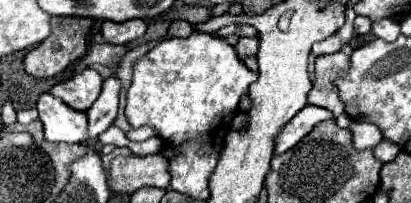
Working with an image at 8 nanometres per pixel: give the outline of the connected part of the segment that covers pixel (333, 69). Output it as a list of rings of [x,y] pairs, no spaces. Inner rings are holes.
[[[342,51],[332,55],[320,55],[316,59],[316,71],[314,71],[314,85],[308,93],[308,103],[324,107],[334,113],[334,117],[344,113],[344,105],[338,99],[338,87],[336,79],[346,75],[350,67],[350,57]]]

